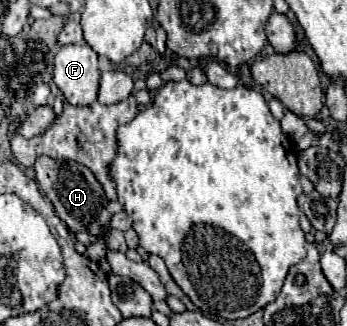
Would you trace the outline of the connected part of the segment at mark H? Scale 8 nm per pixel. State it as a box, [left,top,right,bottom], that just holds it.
[33,155,111,261]

